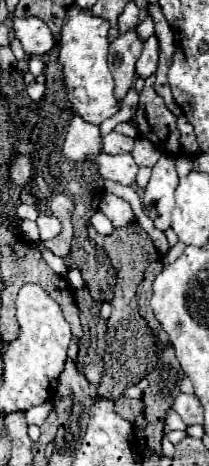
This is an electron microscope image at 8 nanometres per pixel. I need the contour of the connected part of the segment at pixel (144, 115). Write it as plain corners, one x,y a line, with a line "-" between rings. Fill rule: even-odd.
156,76
146,78
146,86
140,94
140,104
134,114
140,136
154,142
166,154
180,154
180,132
176,128
176,116
166,108
164,100
154,90

